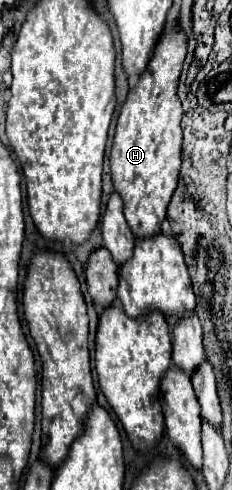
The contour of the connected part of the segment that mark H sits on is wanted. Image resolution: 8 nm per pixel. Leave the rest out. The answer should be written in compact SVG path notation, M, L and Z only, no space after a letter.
M175 26L173 32L163 32L155 54L147 64L147 70L139 76L137 86L129 92L111 146L109 168L115 192L123 200L125 220L137 238L151 238L161 232L161 224L167 218L167 206L177 186L181 168L181 102L177 98L177 80L185 60L185 36Z

